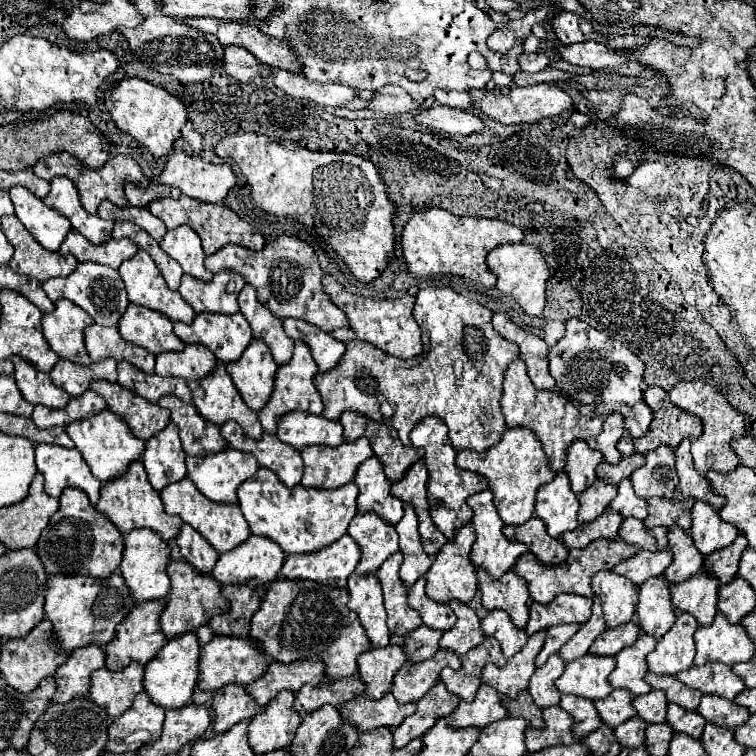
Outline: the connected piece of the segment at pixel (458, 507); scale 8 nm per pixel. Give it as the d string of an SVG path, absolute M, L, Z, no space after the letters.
M427 417L425 421L421 421L421 425L417 425L417 429L413 429L411 433L411 443L415 449L425 449L425 467L429 471L429 483L427 483L427 499L429 499L429 509L431 509L431 519L435 523L435 527L449 539L453 541L455 531L461 525L467 525L471 521L473 511L469 509L469 505L465 503L465 499L473 493L485 491L487 489L487 481L481 475L469 473L469 471L461 471L455 467L455 455L457 451L449 445L447 439L447 429L445 425L441 425L441 421L437 421L437 417Z

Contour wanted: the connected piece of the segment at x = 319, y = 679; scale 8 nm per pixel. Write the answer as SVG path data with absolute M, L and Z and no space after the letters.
M301 659L289 665L269 663L265 675L247 685L247 693L255 699L259 707L265 707L279 691L287 689L297 693L303 685L319 685L325 681L325 667L321 659Z

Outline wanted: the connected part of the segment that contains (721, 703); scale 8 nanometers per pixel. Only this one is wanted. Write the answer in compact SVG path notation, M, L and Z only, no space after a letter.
M703 695L697 711L701 717L705 717L707 723L713 723L717 727L729 727L729 729L737 729L749 719L745 709L741 709L739 705L733 705L733 701L725 701L723 697Z

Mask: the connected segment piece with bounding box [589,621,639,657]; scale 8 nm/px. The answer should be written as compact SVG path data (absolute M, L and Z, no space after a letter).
M633 621L625 623L625 625L619 625L617 629L605 629L601 633L601 637L597 637L589 649L591 655L615 655L619 653L621 649L629 647L635 643L639 635L639 629Z

